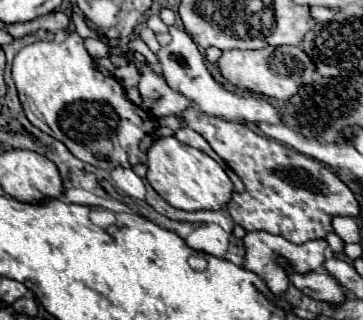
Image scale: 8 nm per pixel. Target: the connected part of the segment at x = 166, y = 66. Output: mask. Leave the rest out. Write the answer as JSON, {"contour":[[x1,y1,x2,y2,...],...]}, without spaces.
{"contour":[[170,27,170,35,172,35,172,41,158,51,162,75,174,91,192,99,196,109,200,109,208,115,228,119,228,121,238,121,238,123,252,123,252,125,256,125,256,123,280,123,278,109,268,105,268,101,264,97,244,97,244,95,234,95,234,93,222,89,222,85,212,79,210,71,204,65,204,57,200,55,198,47,194,45,194,41,190,39,188,33,184,33,176,27]]}

